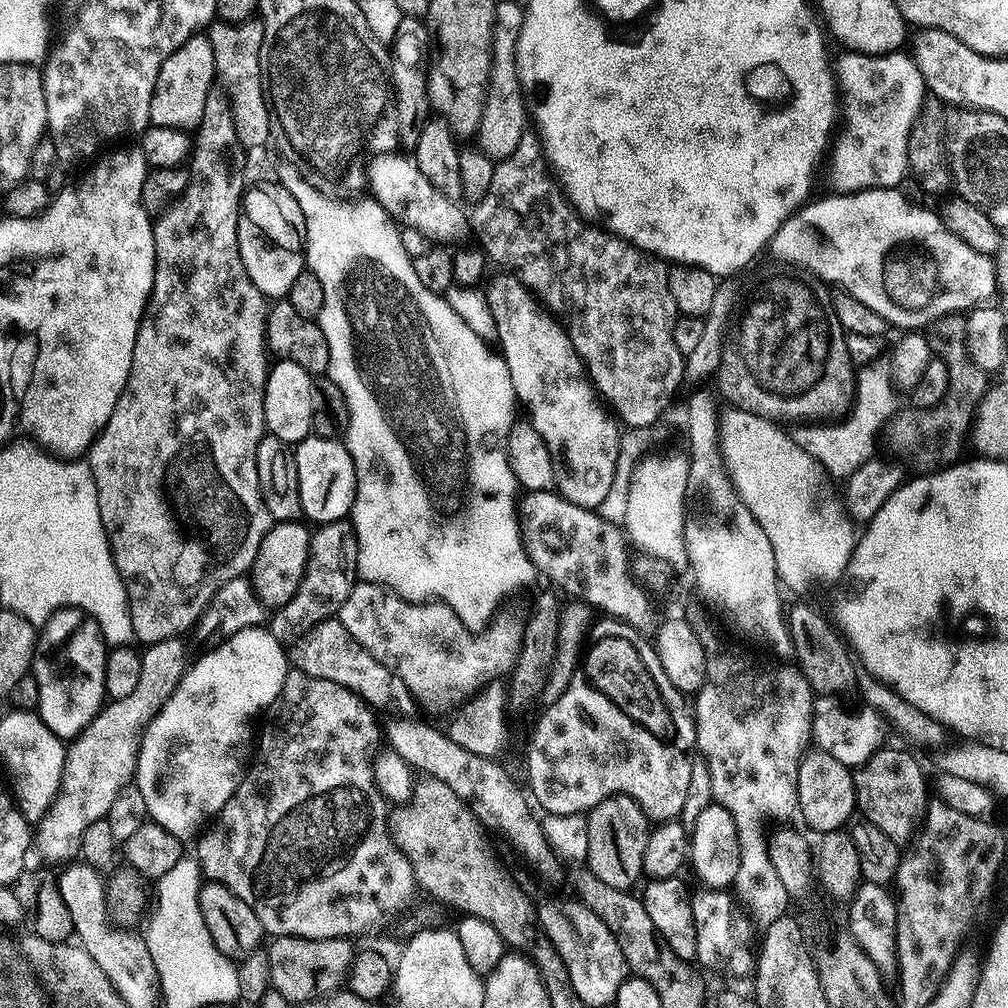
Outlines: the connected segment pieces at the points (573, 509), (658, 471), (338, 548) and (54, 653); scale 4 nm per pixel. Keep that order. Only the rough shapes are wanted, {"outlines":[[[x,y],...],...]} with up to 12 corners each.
{"outlines":[[[555,490],[525,491],[526,554],[571,597],[647,629],[626,536]],[[656,450],[630,478],[627,535],[671,569],[684,545],[688,457]],[[347,519],[319,525],[294,598],[270,630],[288,638],[333,619],[358,582]],[[83,608],[39,629],[38,711],[71,741],[104,707],[109,651]]]}

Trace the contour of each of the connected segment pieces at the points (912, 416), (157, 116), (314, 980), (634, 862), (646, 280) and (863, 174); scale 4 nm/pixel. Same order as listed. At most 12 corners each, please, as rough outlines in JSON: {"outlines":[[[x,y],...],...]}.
{"outlines":[[[963,315],[926,328],[950,382],[942,402],[901,407],[882,444],[916,474],[961,459],[989,373],[968,357]],[[207,35],[158,70],[150,121],[194,130],[216,80]],[[278,936],[271,991],[293,1006],[345,983],[352,940]],[[608,796],[588,817],[587,871],[615,888],[644,876],[648,815]],[[535,135],[470,232],[621,425],[682,386],[669,265],[580,219]],[[904,50],[834,60],[833,193],[895,189],[926,95]]]}

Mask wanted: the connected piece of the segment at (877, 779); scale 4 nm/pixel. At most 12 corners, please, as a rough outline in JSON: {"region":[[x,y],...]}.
{"region":[[881,746],[853,771],[863,819],[901,846],[930,803],[920,764]]}

